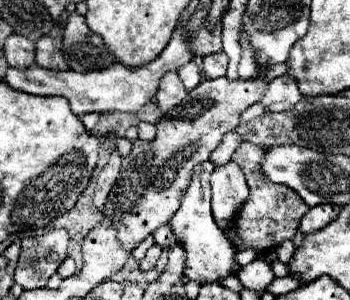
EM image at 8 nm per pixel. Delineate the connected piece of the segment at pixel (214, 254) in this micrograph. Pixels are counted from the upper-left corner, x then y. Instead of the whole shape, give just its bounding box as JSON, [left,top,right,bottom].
[171,161,237,283]

